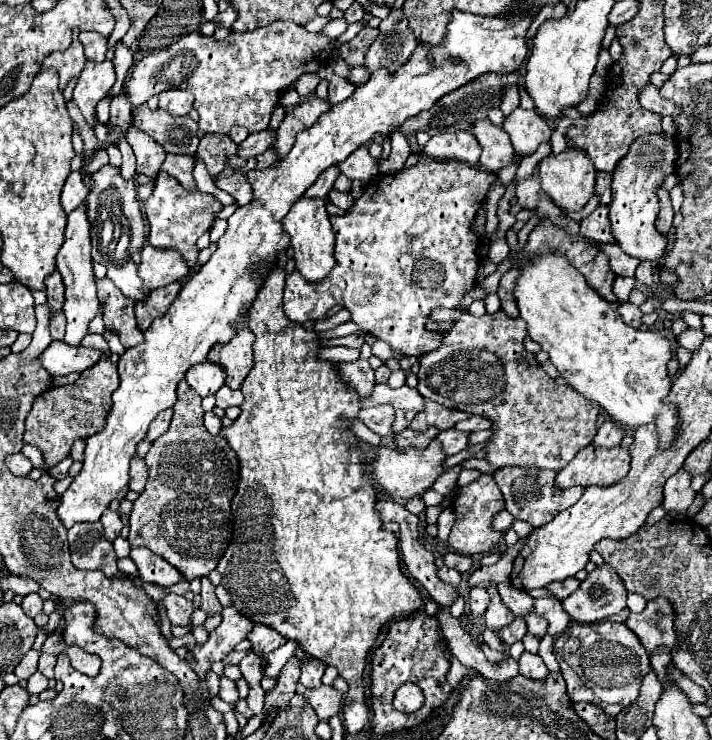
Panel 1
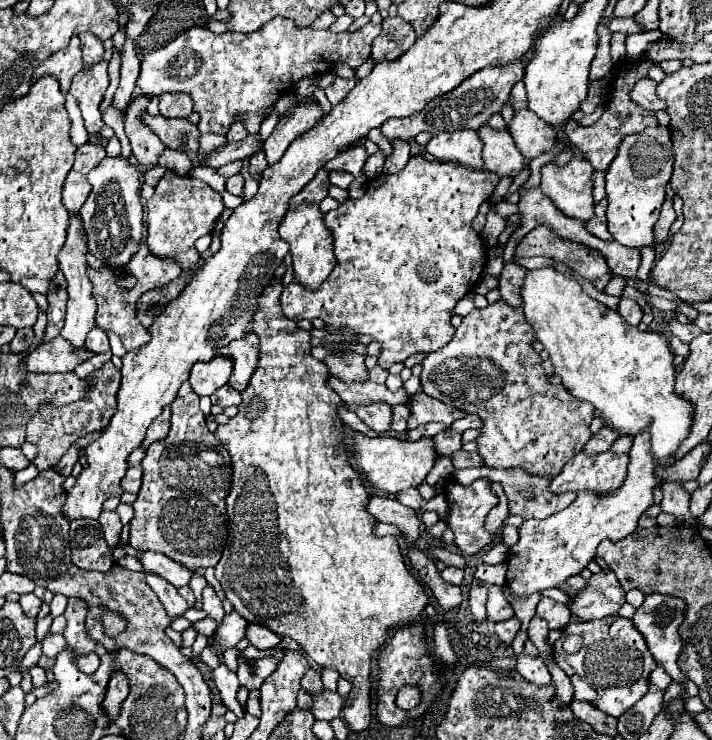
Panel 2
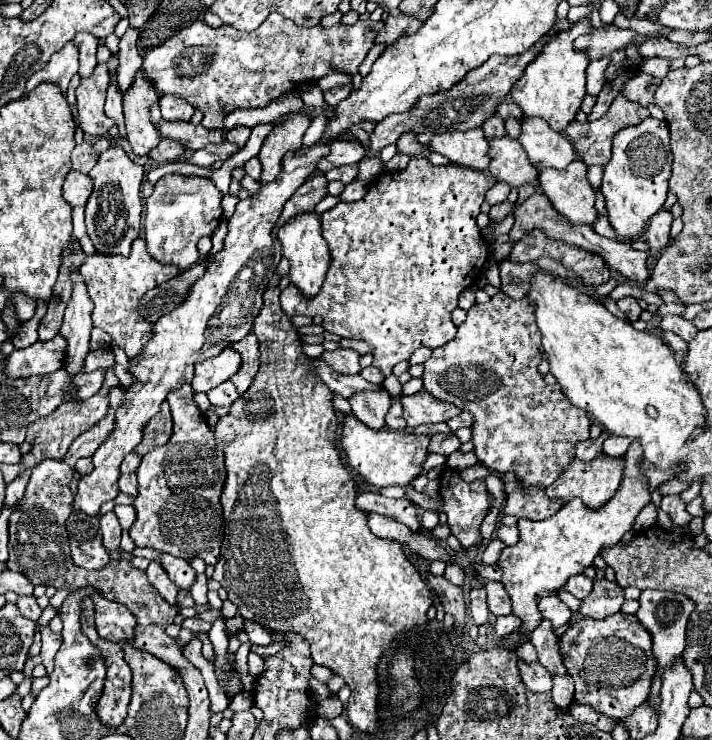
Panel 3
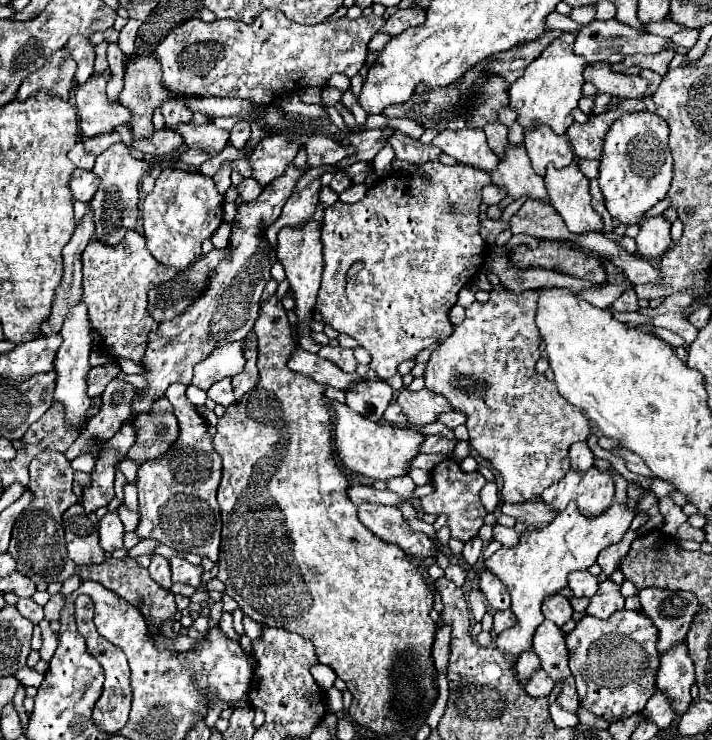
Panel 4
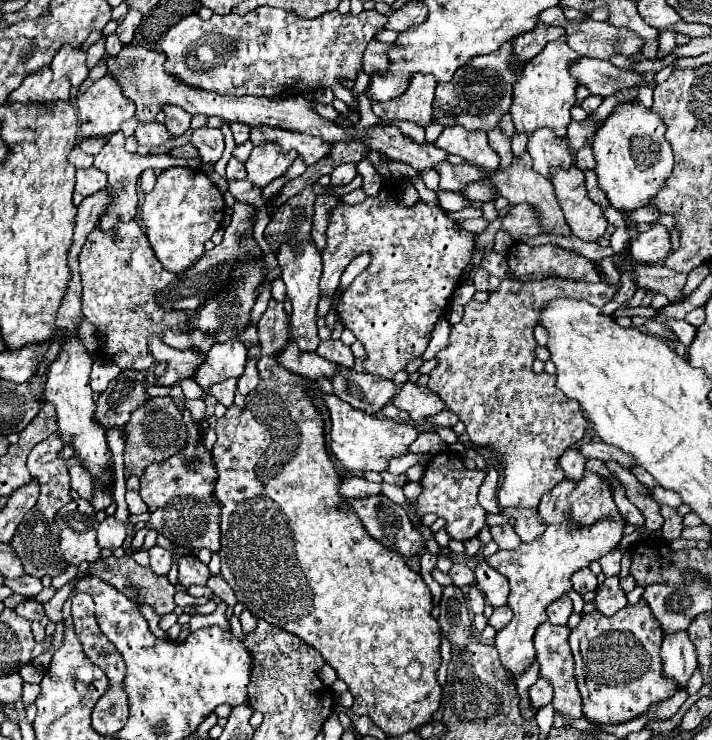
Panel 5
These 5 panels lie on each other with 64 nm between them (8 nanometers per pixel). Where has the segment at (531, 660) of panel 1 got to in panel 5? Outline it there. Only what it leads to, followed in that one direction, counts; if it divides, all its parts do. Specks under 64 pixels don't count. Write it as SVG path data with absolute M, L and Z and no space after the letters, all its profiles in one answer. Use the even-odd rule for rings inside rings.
M538 678L538 680L530 686L528 694L530 694L532 706L536 706L536 708L542 708L542 706L546 706L546 704L552 702L552 686L550 686L550 682L546 682L544 678Z

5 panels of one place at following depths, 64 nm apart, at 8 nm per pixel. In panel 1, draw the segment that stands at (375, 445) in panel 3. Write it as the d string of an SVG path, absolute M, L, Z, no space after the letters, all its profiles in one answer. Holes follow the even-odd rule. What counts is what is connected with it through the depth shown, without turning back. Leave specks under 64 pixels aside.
M432 440L426 450L418 448L406 448L406 450L396 450L390 446L378 446L378 458L374 462L374 480L392 496L398 498L414 498L422 496L426 490L432 488L438 476L444 474L444 458L446 454L442 452L442 446L438 440Z

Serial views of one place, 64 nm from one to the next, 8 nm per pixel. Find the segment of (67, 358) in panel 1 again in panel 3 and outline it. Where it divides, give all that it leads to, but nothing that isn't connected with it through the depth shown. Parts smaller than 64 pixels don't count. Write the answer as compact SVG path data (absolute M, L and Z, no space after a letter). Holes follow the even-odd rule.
M60 334L48 342L14 350L6 360L6 374L10 378L28 378L56 372L62 368L62 350L66 350L66 340Z

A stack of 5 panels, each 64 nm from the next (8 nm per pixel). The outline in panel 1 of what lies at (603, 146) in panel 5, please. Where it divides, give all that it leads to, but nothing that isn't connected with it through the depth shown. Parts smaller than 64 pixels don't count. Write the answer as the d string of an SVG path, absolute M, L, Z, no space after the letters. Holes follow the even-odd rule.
M646 134L640 136L628 150L628 154L620 160L618 170L614 172L612 184L612 202L610 202L610 222L612 222L612 236L616 238L618 246L638 258L640 262L650 260L658 272L658 282L664 286L668 294L674 294L678 278L674 272L664 268L664 258L668 252L666 236L656 230L656 216L658 216L658 196L656 190L662 186L664 178L674 172L674 162L678 156L676 140L668 134Z

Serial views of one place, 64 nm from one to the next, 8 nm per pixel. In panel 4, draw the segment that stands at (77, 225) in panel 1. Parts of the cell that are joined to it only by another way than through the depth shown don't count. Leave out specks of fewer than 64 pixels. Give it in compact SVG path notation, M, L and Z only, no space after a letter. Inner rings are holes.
M80 300L76 306L70 306L66 318L64 318L64 324L62 324L62 346L56 354L56 374L58 374L58 380L56 380L56 388L54 388L54 398L58 402L64 404L66 408L66 422L68 424L80 424L82 418L86 416L86 412L90 410L90 398L86 394L86 374L90 370L90 362L88 362L88 356L90 356L90 348L92 348L92 336L90 336L90 320L88 320L88 314L86 314L86 304Z

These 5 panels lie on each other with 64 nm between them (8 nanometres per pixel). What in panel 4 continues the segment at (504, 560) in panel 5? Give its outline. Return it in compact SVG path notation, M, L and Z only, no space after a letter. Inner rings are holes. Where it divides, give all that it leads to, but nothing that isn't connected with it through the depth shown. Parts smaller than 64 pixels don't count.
M626 498L624 502L612 500L608 510L594 518L588 518L580 514L576 502L570 502L548 526L538 530L526 530L526 534L520 536L516 548L500 548L490 560L484 562L484 566L490 568L506 584L512 596L512 612L518 618L516 626L498 634L496 644L500 650L518 658L520 652L532 648L532 634L544 622L544 616L540 612L542 600L566 588L566 578L570 572L590 568L604 548L622 540L624 532L630 528L634 516L638 514L636 504L638 500L634 498Z

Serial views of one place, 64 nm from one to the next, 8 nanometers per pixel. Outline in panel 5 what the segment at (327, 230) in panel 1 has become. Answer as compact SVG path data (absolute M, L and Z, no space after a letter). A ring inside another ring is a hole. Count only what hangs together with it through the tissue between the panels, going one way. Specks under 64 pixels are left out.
M300 242L300 246L282 244L278 250L278 264L282 268L282 280L286 284L288 300L292 302L292 316L290 316L290 336L300 346L302 352L316 352L320 338L316 328L316 306L320 300L318 294L318 280L322 274L322 258L314 242Z

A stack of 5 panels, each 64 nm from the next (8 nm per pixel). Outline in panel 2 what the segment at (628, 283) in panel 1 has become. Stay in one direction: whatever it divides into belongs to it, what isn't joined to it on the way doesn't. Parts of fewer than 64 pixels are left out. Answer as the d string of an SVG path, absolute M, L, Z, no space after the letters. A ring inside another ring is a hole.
M614 276L614 278L608 282L606 292L612 294L612 296L616 296L616 298L622 298L622 292L624 292L626 284L628 284L628 280L624 280L624 278L620 278L620 276Z

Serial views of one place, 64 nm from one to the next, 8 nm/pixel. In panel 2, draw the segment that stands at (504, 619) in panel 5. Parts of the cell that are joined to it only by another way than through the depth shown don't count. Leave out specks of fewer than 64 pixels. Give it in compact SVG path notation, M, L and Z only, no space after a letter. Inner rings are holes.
M510 618L506 622L496 622L494 630L496 630L496 636L504 642L504 644L512 644L512 640L516 638L516 634L520 632L520 620L518 618Z

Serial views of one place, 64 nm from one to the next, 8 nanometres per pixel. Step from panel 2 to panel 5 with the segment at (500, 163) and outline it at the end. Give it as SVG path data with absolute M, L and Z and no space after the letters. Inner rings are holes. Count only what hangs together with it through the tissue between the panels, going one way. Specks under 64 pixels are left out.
M524 154L524 156L518 156L518 158L512 158L512 164L508 168L502 168L502 170L496 170L494 176L492 176L492 184L494 188L498 190L498 194L502 194L504 198L510 200L510 204L522 204L522 202L530 202L542 216L542 226L548 234L562 234L562 236L570 236L570 228L564 220L564 214L556 202L556 196L554 196L554 188L550 184L548 178L540 176L538 172L532 170L532 162L530 162L530 156Z

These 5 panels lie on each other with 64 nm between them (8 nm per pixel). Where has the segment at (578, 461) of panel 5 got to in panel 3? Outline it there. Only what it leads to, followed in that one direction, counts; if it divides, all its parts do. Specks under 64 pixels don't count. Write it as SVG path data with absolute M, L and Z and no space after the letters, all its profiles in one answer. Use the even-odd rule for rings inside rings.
M602 432L600 436L602 436L602 438L578 442L578 444L576 444L576 458L584 460L584 462L594 460L594 458L602 452L602 444L604 444L604 440L606 440L606 438L610 438L610 434L606 434L606 432Z

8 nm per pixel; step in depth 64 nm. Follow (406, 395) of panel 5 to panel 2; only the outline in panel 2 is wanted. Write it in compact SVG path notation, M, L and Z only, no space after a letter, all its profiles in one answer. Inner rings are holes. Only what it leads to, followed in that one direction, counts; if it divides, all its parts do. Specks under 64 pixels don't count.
M420 392L412 398L410 410L412 410L412 416L408 420L408 428L416 428L416 426L428 424L428 422L440 422L446 428L450 428L450 424L454 420L466 416L466 412L462 412L454 406L446 406L440 400L434 400L434 398L426 396L424 392Z

